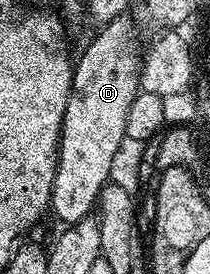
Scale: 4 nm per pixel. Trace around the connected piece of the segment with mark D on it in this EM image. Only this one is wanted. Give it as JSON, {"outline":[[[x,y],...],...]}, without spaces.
{"outline":[[[130,16],[115,17],[111,21],[106,22],[102,26],[103,29],[87,46],[83,49],[83,54],[78,54],[77,60],[73,65],[71,74],[71,94],[69,95],[69,103],[65,107],[65,119],[61,123],[61,135],[59,136],[59,158],[57,159],[57,175],[53,179],[53,191],[51,192],[51,203],[49,206],[50,212],[55,213],[55,217],[59,221],[63,221],[64,226],[76,225],[77,222],[85,217],[92,216],[99,204],[99,192],[103,190],[103,186],[112,180],[111,168],[115,165],[115,156],[119,153],[119,148],[125,145],[127,132],[125,131],[125,119],[129,115],[129,107],[133,107],[133,99],[141,91],[139,84],[139,71],[141,68],[140,62],[127,61],[127,49],[131,49],[135,45],[135,25],[130,21]]]}

